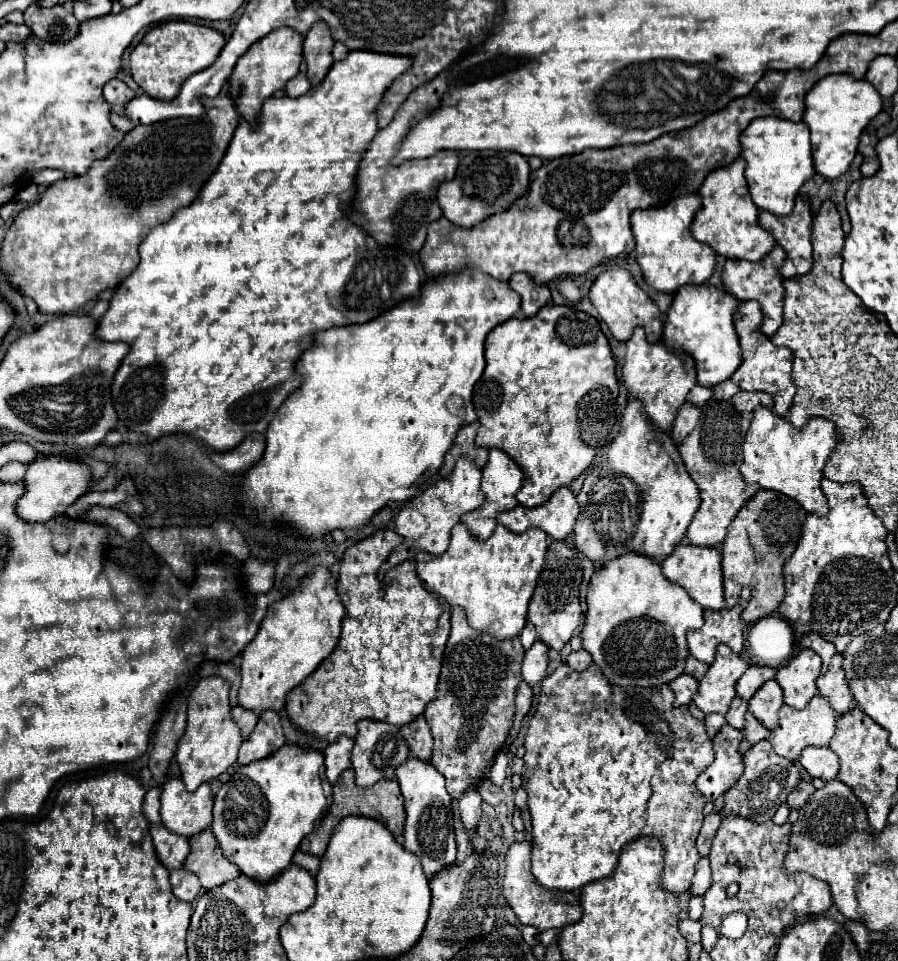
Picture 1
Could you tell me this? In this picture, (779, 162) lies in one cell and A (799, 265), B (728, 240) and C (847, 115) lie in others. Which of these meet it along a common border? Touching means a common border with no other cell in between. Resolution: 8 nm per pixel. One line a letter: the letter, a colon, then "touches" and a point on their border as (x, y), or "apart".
A: touches (784, 214)
B: touches (747, 185)
C: touches (811, 145)

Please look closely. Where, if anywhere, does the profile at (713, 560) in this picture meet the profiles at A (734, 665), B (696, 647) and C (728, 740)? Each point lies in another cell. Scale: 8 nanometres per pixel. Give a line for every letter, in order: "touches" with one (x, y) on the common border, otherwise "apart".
A: apart
B: touches (714, 610)
C: apart

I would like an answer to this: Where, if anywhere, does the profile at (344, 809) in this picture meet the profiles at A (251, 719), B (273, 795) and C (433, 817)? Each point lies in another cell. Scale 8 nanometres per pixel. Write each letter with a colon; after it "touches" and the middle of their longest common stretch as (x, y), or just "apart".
A: apart
B: touches (321, 819)
C: touches (403, 805)

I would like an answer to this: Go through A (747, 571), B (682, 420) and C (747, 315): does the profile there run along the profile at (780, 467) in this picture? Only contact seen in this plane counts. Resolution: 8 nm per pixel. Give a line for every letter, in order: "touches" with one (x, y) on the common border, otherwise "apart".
A: touches (788, 497)
B: apart
C: touches (778, 414)

